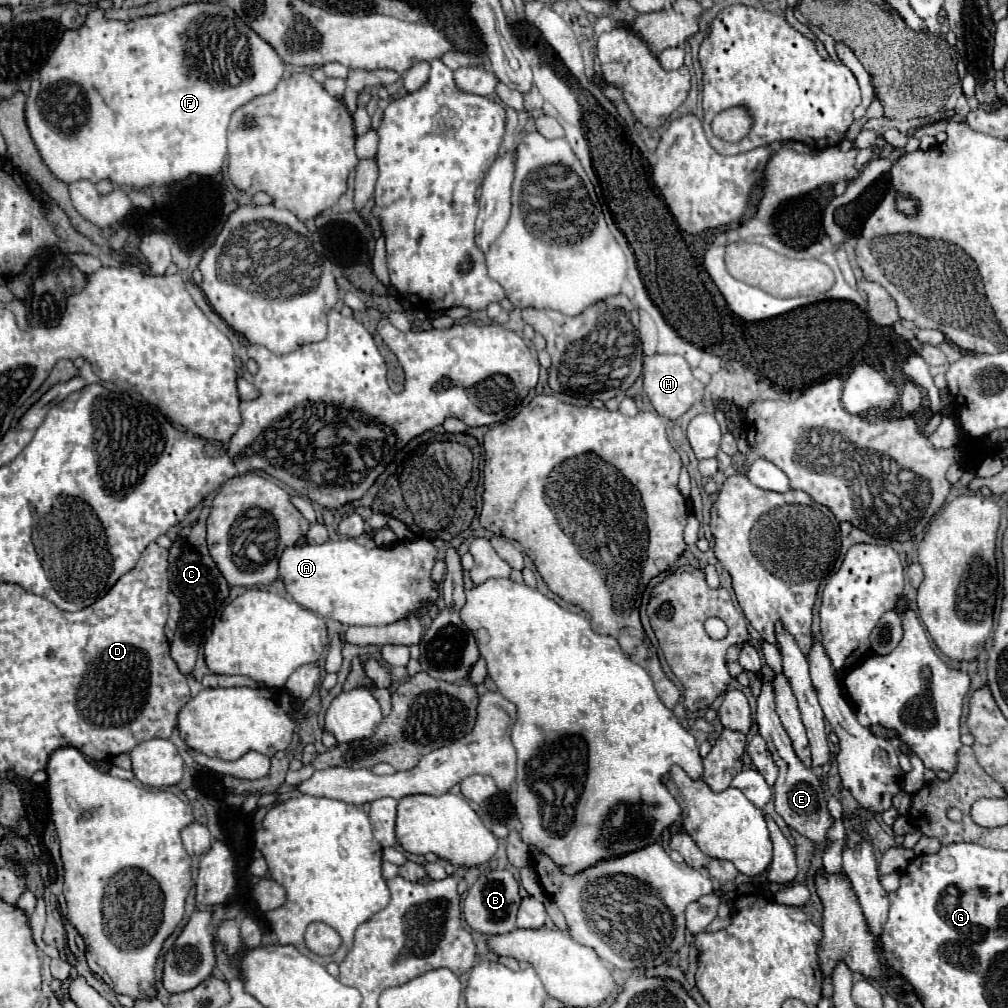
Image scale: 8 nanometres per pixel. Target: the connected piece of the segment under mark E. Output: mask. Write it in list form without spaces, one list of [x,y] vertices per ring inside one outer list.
[[[766,682],[762,686],[762,692],[758,696],[758,712],[756,712],[756,722],[758,722],[758,730],[760,736],[766,740],[768,750],[778,766],[778,780],[774,784],[774,800],[776,800],[776,812],[786,820],[786,824],[790,828],[794,828],[796,832],[800,832],[802,836],[810,838],[820,850],[824,850],[828,846],[828,830],[834,824],[834,818],[828,812],[828,802],[822,790],[820,780],[814,776],[814,772],[810,768],[806,768],[800,758],[794,754],[790,738],[786,734],[786,730],[782,728],[782,722],[776,714],[776,706],[774,706],[774,688],[770,686],[770,682]]]

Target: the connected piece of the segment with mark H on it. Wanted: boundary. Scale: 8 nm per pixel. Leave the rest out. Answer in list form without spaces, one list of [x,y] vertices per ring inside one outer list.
[[[654,354],[644,358],[644,392],[658,414],[668,420],[676,420],[684,412],[688,412],[696,402],[702,400],[704,386],[692,376],[692,370],[682,356]]]

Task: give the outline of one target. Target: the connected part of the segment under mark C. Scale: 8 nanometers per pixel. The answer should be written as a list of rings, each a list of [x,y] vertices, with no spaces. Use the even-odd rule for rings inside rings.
[[[208,508],[202,510],[200,518],[192,526],[184,526],[176,540],[174,546],[170,548],[170,590],[180,598],[182,602],[182,616],[178,620],[176,634],[172,638],[172,658],[178,662],[180,672],[186,676],[194,670],[198,650],[204,644],[206,636],[212,630],[212,620],[226,600],[230,588],[222,574],[218,574],[218,568],[214,566],[214,560],[208,554],[206,548],[206,518],[208,518]]]

